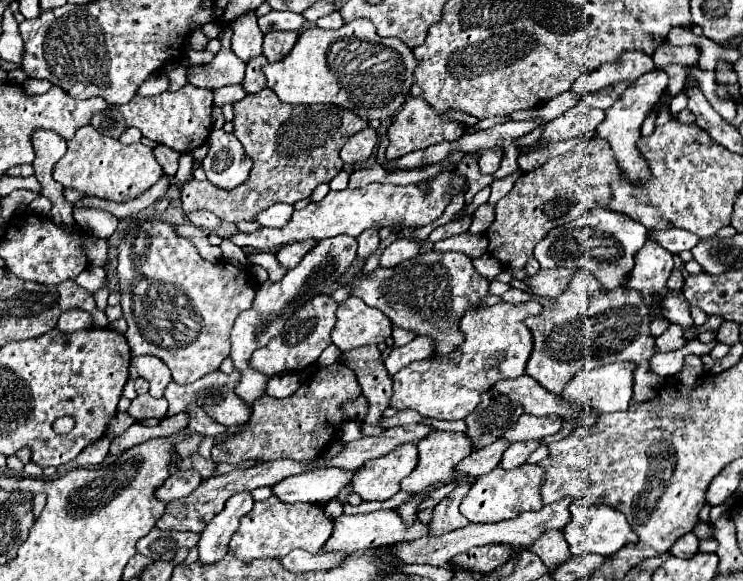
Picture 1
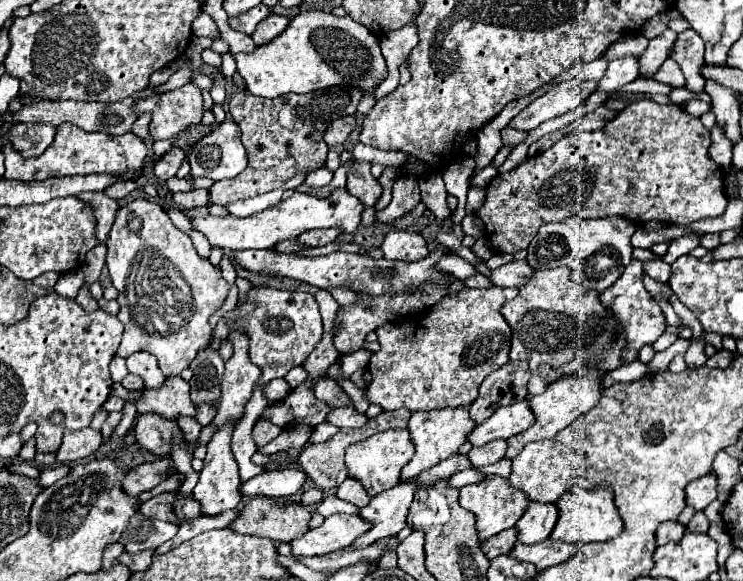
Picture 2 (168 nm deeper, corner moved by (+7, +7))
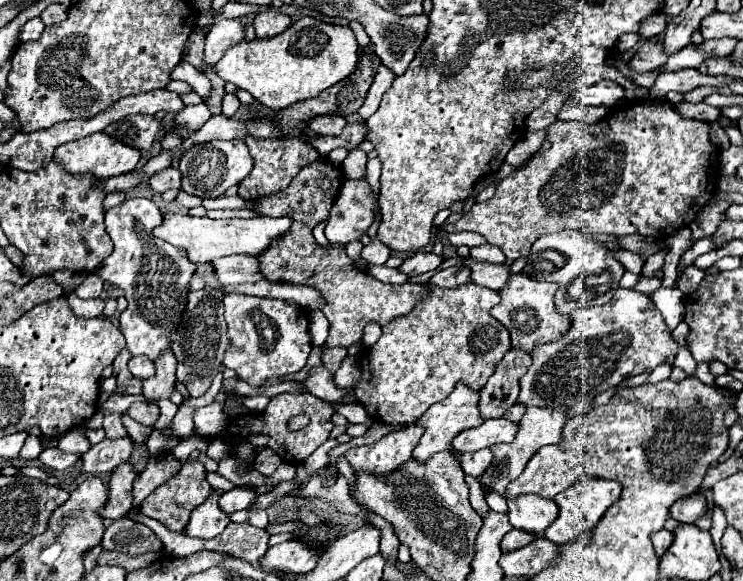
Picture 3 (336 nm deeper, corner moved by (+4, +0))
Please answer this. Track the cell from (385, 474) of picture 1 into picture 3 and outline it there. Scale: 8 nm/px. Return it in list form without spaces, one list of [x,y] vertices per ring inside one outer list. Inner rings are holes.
[[[409,425],[401,431],[389,433],[377,443],[363,445],[345,453],[345,459],[355,471],[369,471],[373,475],[389,475],[389,471],[401,469],[423,435],[421,425]]]

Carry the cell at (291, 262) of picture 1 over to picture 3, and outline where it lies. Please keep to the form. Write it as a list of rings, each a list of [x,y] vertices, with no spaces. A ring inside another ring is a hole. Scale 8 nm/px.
[[[347,181],[341,187],[337,201],[331,207],[325,237],[331,243],[347,245],[359,241],[373,223],[373,211],[377,209],[377,197],[371,193],[367,181]]]

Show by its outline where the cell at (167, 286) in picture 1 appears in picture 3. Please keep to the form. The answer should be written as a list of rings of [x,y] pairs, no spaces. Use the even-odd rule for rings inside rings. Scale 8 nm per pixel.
[[[127,199],[121,205],[105,213],[105,227],[113,239],[113,253],[97,267],[97,275],[125,291],[129,307],[119,315],[121,331],[127,339],[127,351],[131,355],[145,355],[159,359],[169,347],[169,331],[177,327],[189,295],[189,281],[195,275],[197,265],[185,259],[185,251],[157,239],[153,229],[161,225],[161,211],[149,199]]]

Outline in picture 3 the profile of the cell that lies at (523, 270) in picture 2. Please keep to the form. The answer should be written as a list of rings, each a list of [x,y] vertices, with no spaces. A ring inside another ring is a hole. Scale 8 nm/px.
[[[467,259],[465,261],[467,267],[471,267],[471,279],[477,285],[483,285],[487,289],[493,291],[501,291],[501,287],[505,287],[505,283],[511,277],[511,271],[507,265],[491,265],[491,263],[481,263],[475,259]]]

